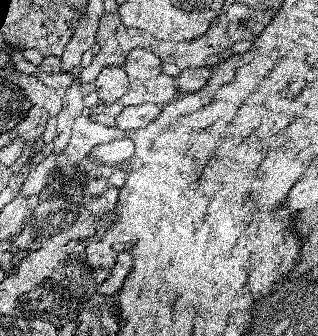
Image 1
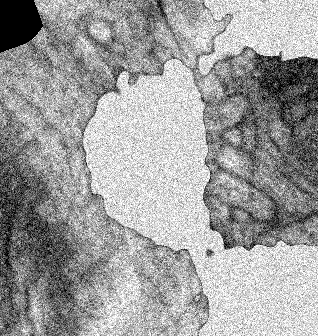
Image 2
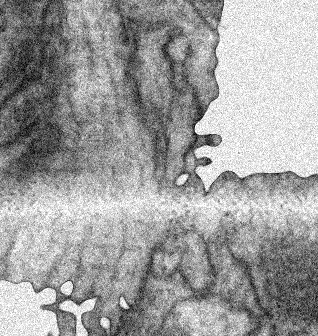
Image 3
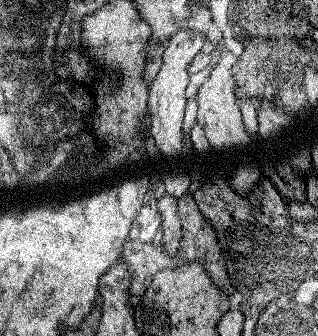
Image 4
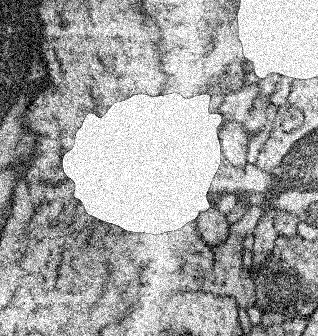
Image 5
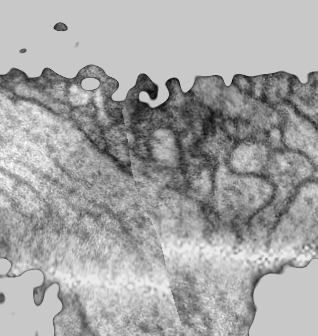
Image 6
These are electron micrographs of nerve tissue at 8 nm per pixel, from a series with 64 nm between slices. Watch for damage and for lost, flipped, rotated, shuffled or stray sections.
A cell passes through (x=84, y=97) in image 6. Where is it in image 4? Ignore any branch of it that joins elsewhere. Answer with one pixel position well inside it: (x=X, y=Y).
(x=200, y=62)

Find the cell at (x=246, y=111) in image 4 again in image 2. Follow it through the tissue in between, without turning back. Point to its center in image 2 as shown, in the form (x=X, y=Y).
(x=160, y=30)

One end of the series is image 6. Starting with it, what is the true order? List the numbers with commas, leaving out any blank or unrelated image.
6, 1, 5, 2, 3, 4

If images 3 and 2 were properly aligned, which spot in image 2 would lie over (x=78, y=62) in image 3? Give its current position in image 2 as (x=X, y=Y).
(x=53, y=152)

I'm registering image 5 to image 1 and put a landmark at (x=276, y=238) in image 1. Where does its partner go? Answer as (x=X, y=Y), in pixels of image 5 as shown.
(x=39, y=135)

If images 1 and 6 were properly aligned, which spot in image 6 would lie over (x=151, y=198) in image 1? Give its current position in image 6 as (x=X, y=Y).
(x=108, y=185)

